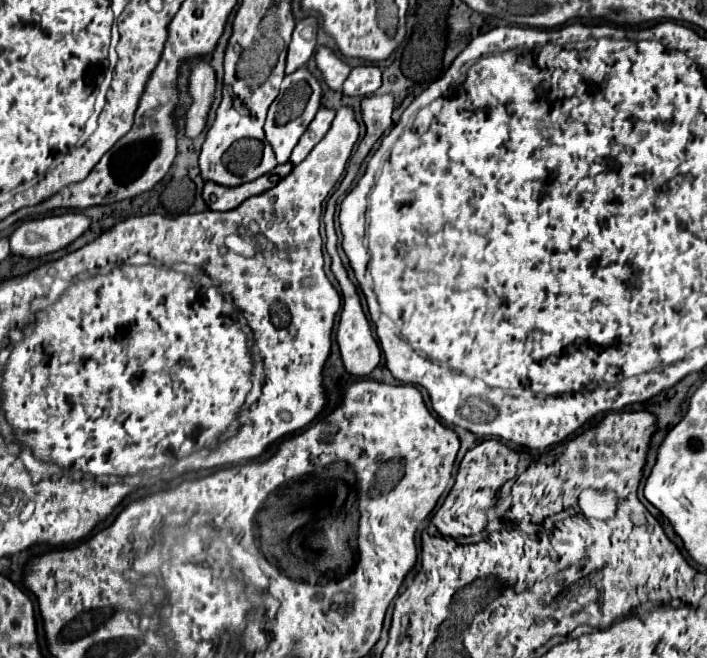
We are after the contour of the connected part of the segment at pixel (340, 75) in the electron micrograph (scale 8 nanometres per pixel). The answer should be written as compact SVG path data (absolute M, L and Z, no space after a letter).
M320 47L320 49L316 51L314 59L316 59L316 67L318 67L320 75L322 75L322 81L324 81L332 91L342 89L342 83L344 83L344 79L348 77L350 67L348 67L344 61L340 61L340 57L336 57L328 47Z

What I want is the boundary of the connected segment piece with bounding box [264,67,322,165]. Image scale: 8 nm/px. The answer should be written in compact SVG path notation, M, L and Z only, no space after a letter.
M302 67L300 71L284 77L280 93L274 99L274 103L270 105L270 111L268 111L268 117L266 117L266 123L264 123L264 129L266 129L264 133L266 133L268 143L274 149L278 165L282 165L290 159L292 149L296 147L302 133L308 129L310 121L314 119L314 115L320 107L320 93L322 93L320 81L316 81L316 77L306 67Z

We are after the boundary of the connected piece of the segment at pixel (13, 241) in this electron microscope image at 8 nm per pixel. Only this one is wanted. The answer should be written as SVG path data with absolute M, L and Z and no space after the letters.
M82 213L24 221L10 237L10 253L24 259L52 255L76 241L88 227L90 219Z

